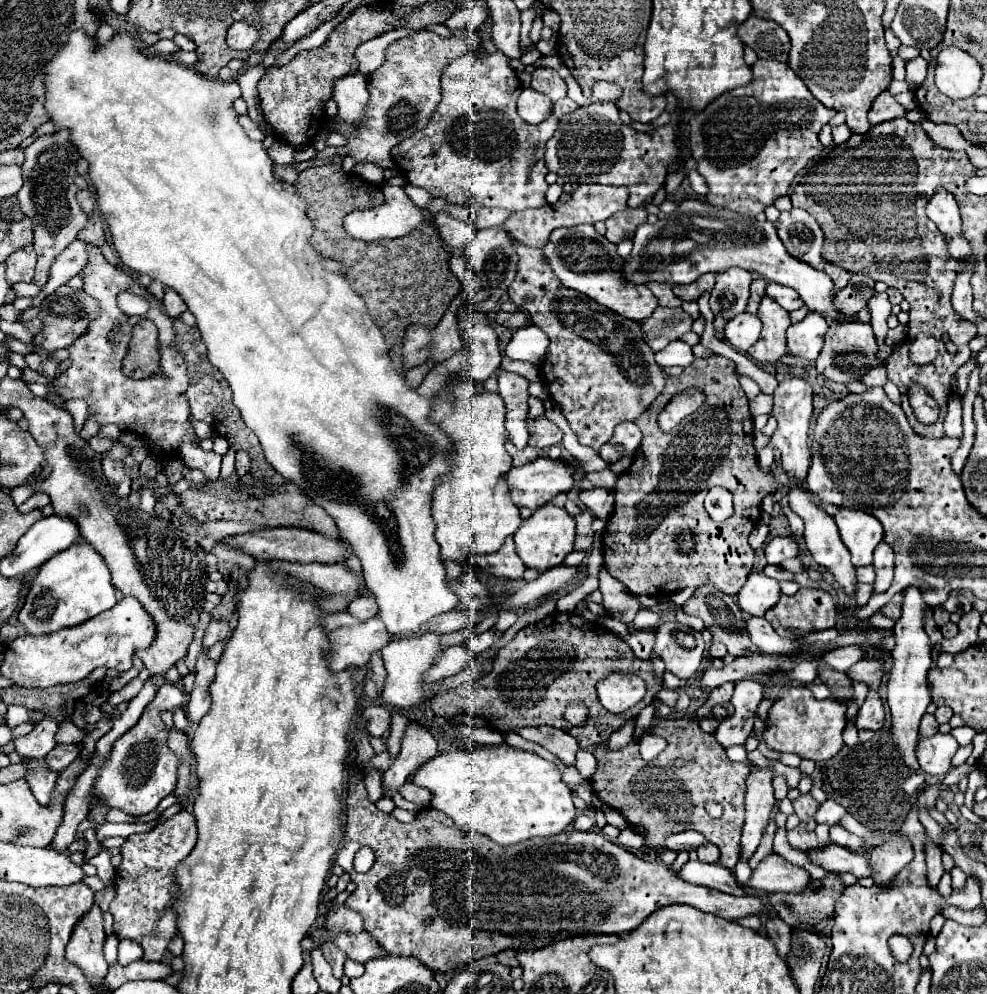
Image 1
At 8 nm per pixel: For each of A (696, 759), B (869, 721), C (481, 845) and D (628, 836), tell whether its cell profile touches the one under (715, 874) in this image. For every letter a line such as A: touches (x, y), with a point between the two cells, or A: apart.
A: touches (725, 866)
B: apart
C: touches (703, 885)
D: apart

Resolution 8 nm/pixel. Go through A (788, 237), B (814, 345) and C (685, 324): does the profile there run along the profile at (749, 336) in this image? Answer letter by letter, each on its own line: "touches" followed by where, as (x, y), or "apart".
A: apart
B: apart
C: apart

